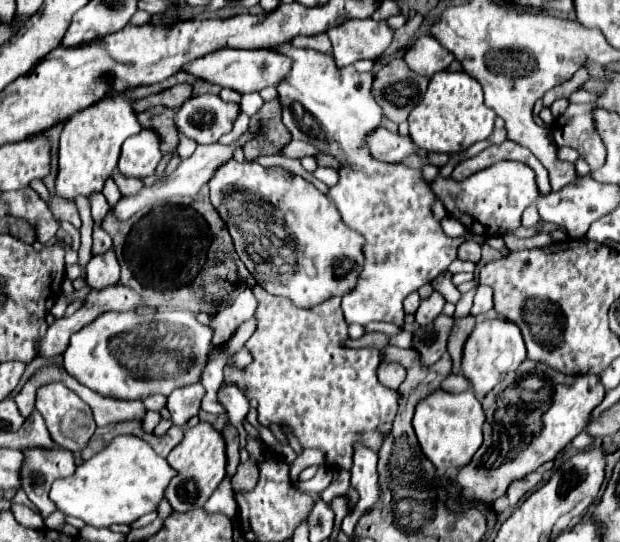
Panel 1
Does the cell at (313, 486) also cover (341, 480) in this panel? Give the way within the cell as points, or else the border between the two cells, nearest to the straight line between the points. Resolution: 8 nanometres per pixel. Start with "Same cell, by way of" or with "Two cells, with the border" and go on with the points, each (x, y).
Two cells, with the border (319, 498), (319, 495), (330, 485), (331, 481), (333, 480), (334, 469)

